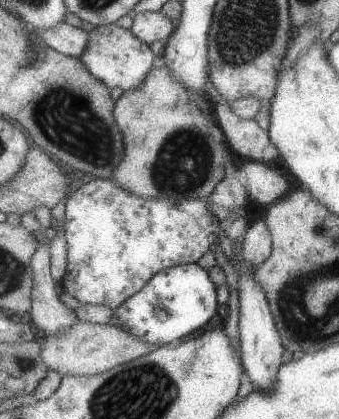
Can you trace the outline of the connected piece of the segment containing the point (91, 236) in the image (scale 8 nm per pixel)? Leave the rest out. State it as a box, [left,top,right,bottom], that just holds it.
[62,178,225,309]

